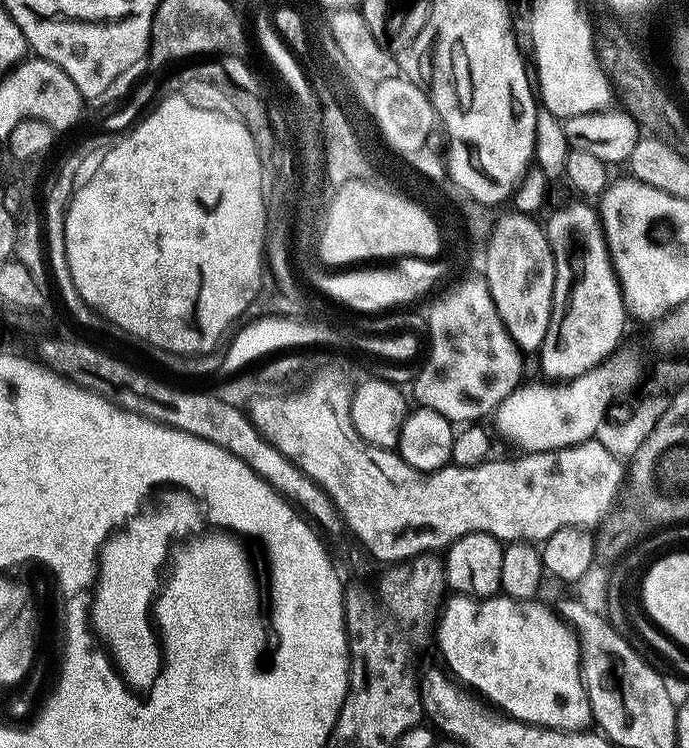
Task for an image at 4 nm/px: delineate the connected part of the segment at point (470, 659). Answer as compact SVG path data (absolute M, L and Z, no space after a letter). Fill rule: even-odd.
M503 594L491 596L489 600L449 595L438 617L434 640L437 645L440 643L440 652L448 663L447 671L461 685L495 705L501 713L533 726L579 732L593 723L584 678L580 674L580 641L567 621L549 605L548 609L540 603L536 600L511 600Z

